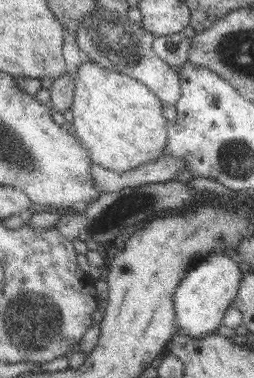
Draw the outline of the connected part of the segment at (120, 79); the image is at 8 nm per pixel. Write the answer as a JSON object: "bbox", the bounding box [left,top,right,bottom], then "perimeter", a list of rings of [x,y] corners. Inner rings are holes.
{"bbox":[68,60,167,172],"perimeter":[[[83,60],[68,77],[74,87],[69,109],[71,133],[88,151],[92,163],[109,171],[123,172],[151,163],[162,155],[167,121],[161,116],[164,105],[150,89],[129,76],[89,60]]]}

